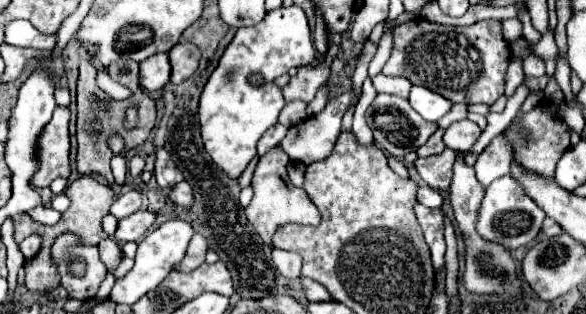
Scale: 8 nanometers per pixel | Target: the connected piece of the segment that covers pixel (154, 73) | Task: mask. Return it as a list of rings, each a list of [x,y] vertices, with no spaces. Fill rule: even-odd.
[[[167,54],[149,56],[149,60],[143,60],[139,64],[139,82],[147,92],[161,90],[169,82],[169,58]]]

